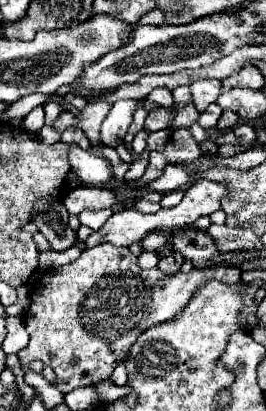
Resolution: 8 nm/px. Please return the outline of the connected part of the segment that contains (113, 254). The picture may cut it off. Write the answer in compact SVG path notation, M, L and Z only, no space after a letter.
M103 243L93 249L83 249L79 259L59 269L45 271L39 283L33 287L31 307L23 315L31 339L29 345L19 353L21 365L29 365L33 359L43 361L55 371L55 387L63 393L69 393L85 385L95 385L97 381L111 377L113 369L129 357L131 345L143 331L147 331L151 325L171 321L179 313L183 313L191 297L195 295L195 289L203 287L211 279L239 283L241 269L235 269L235 265L215 265L215 269L191 269L189 273L167 275L157 267L153 269L139 267L137 257L127 247L115 247Z

